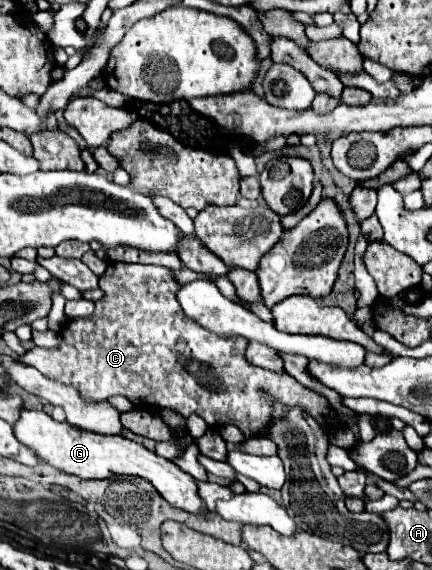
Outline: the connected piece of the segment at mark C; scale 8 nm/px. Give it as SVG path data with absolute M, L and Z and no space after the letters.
M125 262L109 264L105 274L99 278L99 288L105 296L95 302L95 312L91 314L91 318L85 316L67 320L63 324L61 342L57 348L35 346L25 356L19 356L19 360L37 368L47 378L55 378L67 386L75 386L89 400L107 400L115 394L121 394L129 398L137 408L167 408L181 414L183 418L199 414L209 428L233 424L245 434L245 438L267 436L273 400L281 400L287 408L303 406L325 430L335 426L335 410L321 394L305 388L289 374L269 372L265 368L249 364L245 360L245 348L249 342L243 336L223 338L189 320L175 300L173 290L179 290L179 284L171 278L169 268Z

